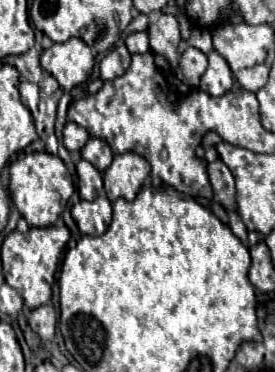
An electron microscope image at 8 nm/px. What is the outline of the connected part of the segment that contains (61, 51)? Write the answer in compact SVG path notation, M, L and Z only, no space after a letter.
M78 38L62 44L52 44L42 52L42 68L52 74L64 90L86 82L94 68L92 50Z

